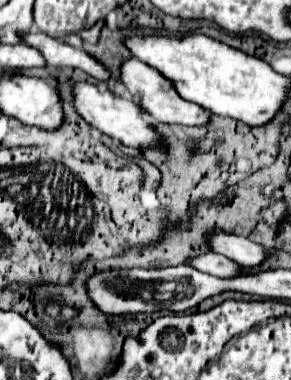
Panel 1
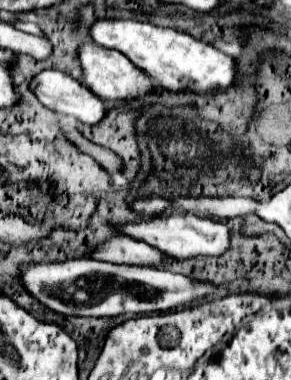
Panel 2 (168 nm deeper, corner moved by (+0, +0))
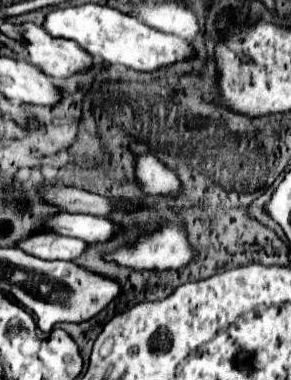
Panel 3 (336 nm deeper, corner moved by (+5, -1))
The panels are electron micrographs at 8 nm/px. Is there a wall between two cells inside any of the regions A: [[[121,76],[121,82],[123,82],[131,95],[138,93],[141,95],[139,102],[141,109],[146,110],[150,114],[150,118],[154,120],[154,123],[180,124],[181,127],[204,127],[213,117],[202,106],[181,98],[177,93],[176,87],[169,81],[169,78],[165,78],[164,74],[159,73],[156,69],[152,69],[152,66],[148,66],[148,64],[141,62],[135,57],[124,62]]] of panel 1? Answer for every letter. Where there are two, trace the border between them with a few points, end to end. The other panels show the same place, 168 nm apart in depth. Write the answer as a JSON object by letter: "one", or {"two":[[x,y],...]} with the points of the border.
{"A":"one"}

